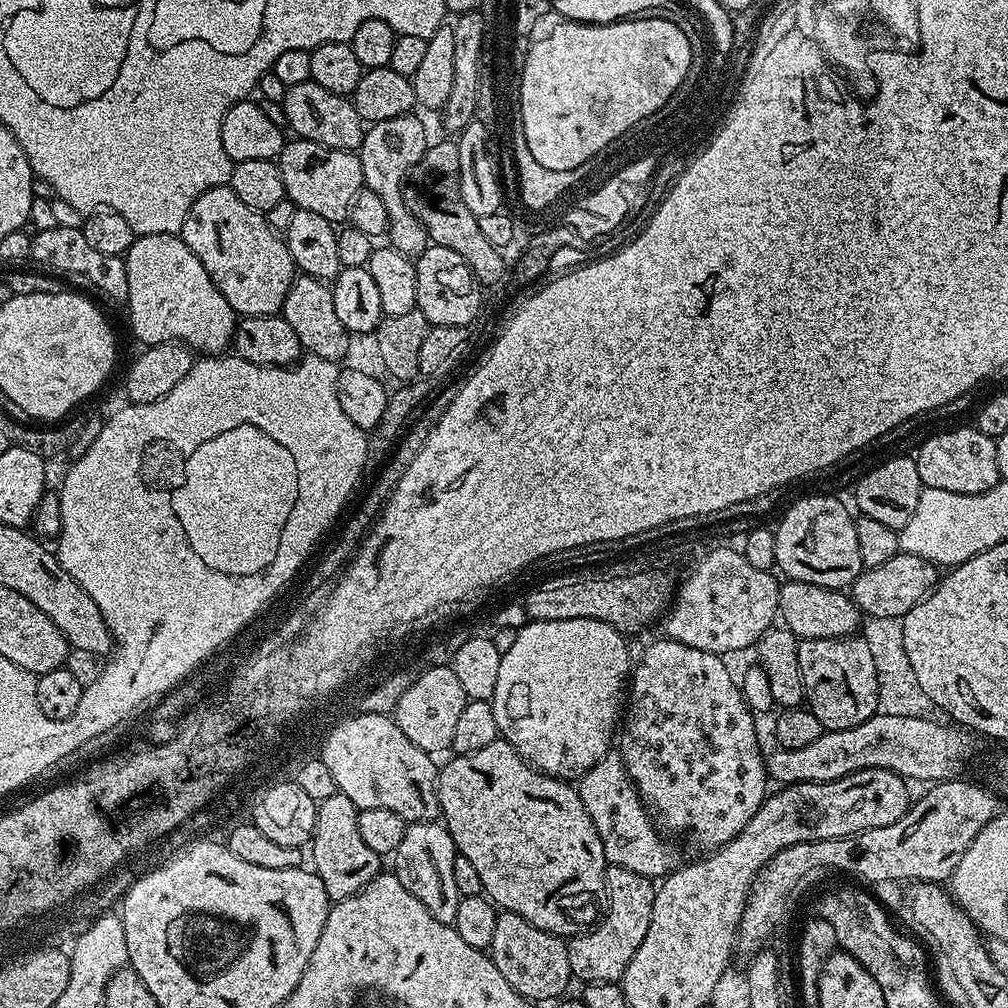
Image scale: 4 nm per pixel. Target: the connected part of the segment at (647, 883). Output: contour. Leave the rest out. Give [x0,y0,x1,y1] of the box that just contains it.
[568,864,657,984]

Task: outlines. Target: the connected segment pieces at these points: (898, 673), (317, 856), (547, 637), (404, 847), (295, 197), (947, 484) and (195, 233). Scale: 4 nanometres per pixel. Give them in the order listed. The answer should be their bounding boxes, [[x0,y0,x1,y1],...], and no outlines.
[[862,617,935,718],[310,791,382,901],[490,618,634,782],[390,820,461,925],[278,138,364,226],[914,426,1001,494],[178,186,298,317]]

